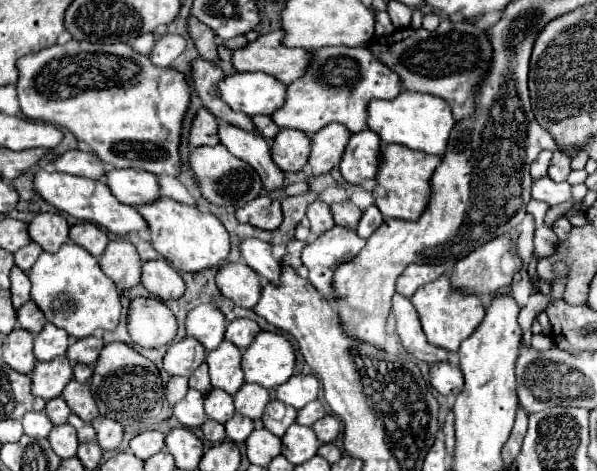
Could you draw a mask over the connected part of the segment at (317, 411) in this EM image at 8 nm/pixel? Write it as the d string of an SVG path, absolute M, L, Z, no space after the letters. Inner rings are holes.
M314 400L310 404L306 404L302 410L298 410L298 418L296 422L302 426L312 426L316 420L320 420L324 416L324 406L320 404L320 400Z

